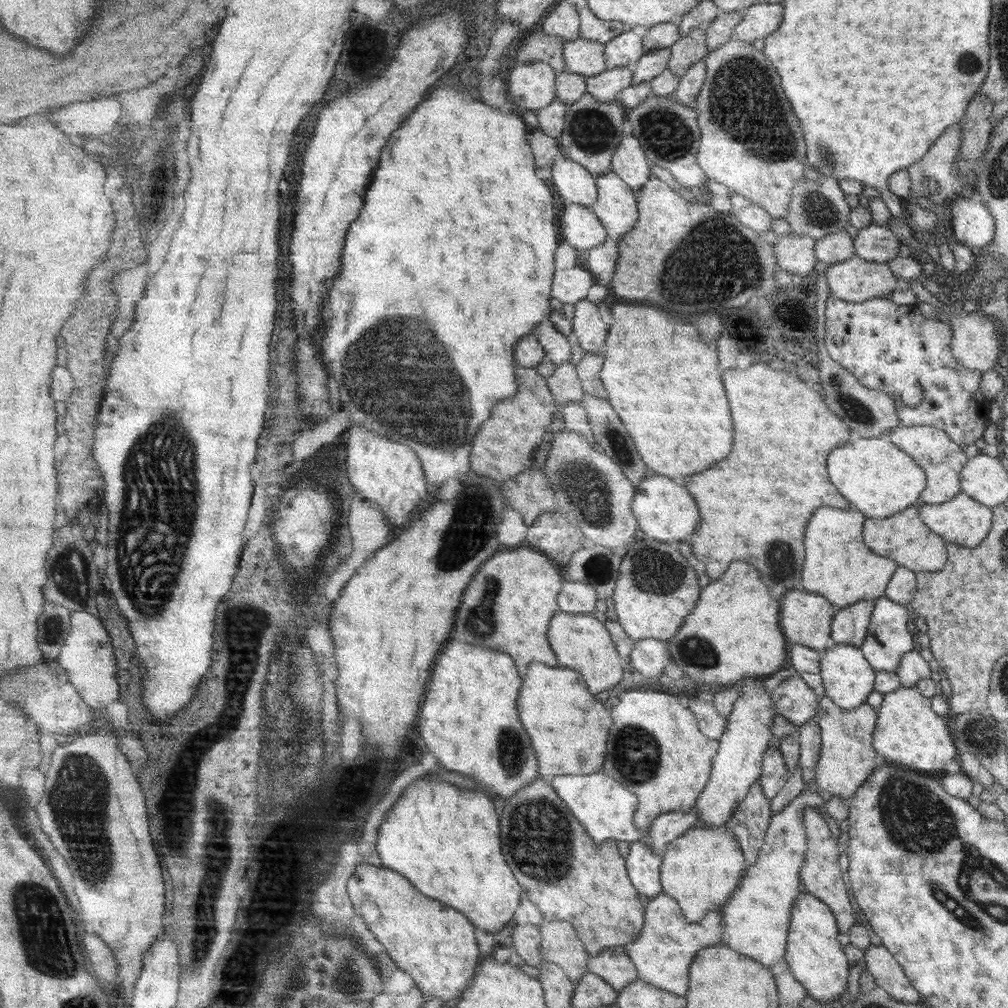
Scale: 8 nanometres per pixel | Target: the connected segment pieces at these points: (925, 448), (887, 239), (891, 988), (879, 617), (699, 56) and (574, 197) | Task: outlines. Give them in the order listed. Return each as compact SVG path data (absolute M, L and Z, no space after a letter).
M898 425L889 434L889 441L910 455L926 475L926 488L921 492L920 503L942 504L952 500L961 491L960 473L968 458L963 448L946 432L930 425L909 427Z
M873 224L858 230L853 243L856 256L875 263L896 258L901 245L888 225Z
M870 945L863 956L867 971L874 977L878 987L896 1000L906 1003L921 1003L919 992L912 986L898 961L890 951L880 946Z
M884 597L875 601L869 628L859 649L876 672L895 672L902 655L918 647L916 636L908 632L908 621L912 618L909 607L905 605L894 603Z
M693 28L690 31L690 36L682 37L672 49L673 60L669 66L680 77L686 77L690 67L705 58L710 51L705 31L700 28Z
M561 157L552 167L553 180L562 196L570 202L594 206L600 198L597 175L586 165L570 158Z

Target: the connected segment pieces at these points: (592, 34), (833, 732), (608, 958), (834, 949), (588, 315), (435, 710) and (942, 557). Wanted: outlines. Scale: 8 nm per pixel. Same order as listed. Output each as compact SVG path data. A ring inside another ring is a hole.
M588 6L581 10L582 17L582 37L588 40L597 40L604 44L622 36L629 31L628 23L620 22L619 20L602 20L593 9Z
M823 696L819 700L817 717L822 746L816 769L816 785L828 790L831 796L850 799L877 767L877 752L873 747L877 711L867 703L846 710L838 707L828 696Z
M622 946L609 948L600 956L591 956L590 962L590 970L605 978L619 991L641 978L636 963Z
M800 893L791 910L791 921L784 959L796 980L817 1002L840 999L848 982L848 959L840 944L839 930L830 907L810 893Z
M586 299L575 306L575 340L586 352L600 352L607 346L611 326L600 315L596 302Z
M458 640L450 642L450 648L446 648L442 654L442 660L438 660L438 668L434 668L434 684L430 684L430 696L426 700L426 708L422 708L422 720L418 722L419 732L428 748L440 758L439 764L473 778L481 784L480 788L494 790L504 798L516 796L522 788L540 778L538 754L518 710L524 685L525 677L510 653L496 652Z
M918 505L908 507L886 518L867 518L863 524L863 541L871 552L889 558L915 574L940 572L947 562L945 540L922 522Z

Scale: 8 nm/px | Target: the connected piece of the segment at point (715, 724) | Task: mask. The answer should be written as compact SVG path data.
M688 697L686 703L690 707L692 714L696 716L696 722L700 732L712 740L720 740L725 734L725 728L728 726L728 720L721 715L712 702L706 702L704 699Z

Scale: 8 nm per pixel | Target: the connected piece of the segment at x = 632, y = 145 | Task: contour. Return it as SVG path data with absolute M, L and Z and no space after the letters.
M631 134L624 137L620 149L613 158L613 170L625 180L636 193L640 192L653 177L653 167L642 141Z

